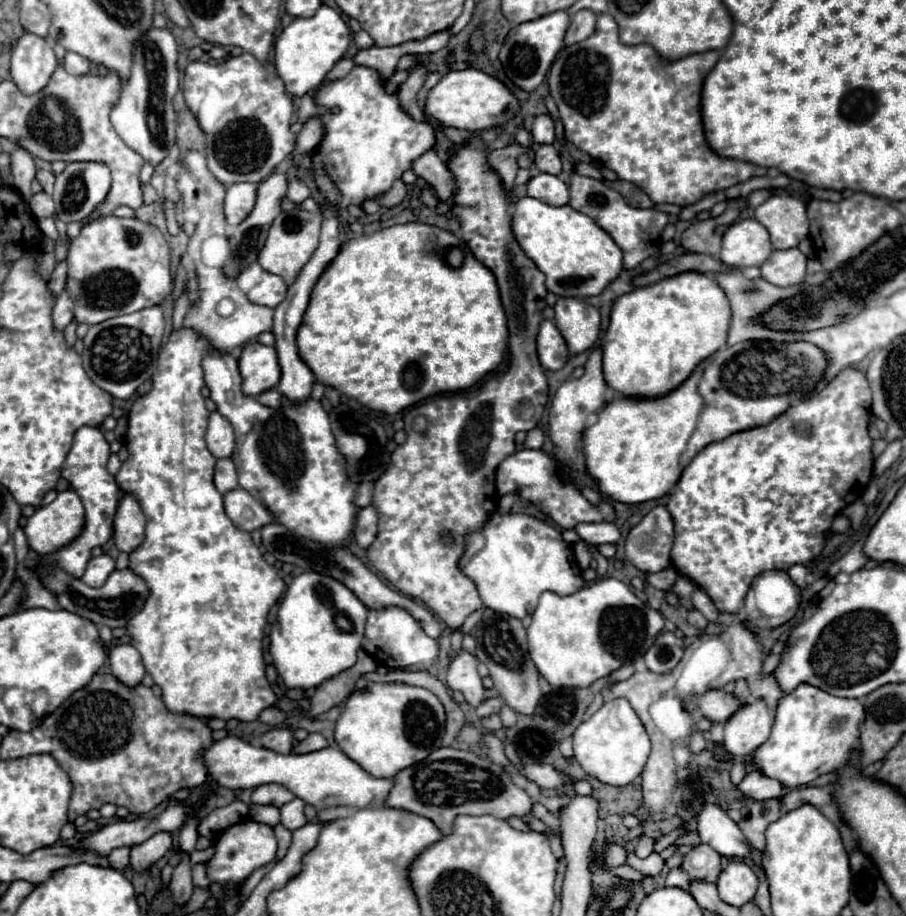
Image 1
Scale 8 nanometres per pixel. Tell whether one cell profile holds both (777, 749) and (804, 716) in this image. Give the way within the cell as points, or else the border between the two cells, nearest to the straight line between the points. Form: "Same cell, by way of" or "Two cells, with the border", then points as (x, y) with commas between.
Same cell, by way of (793, 736)

